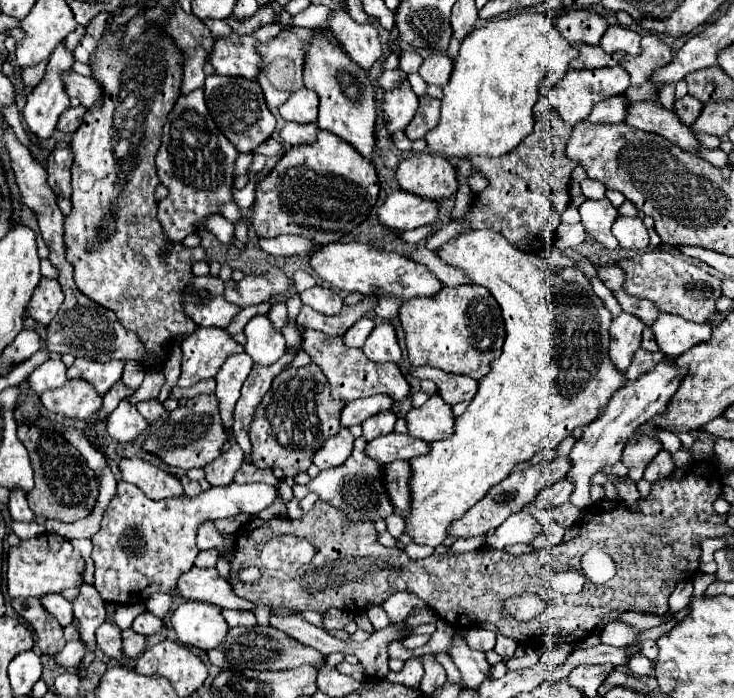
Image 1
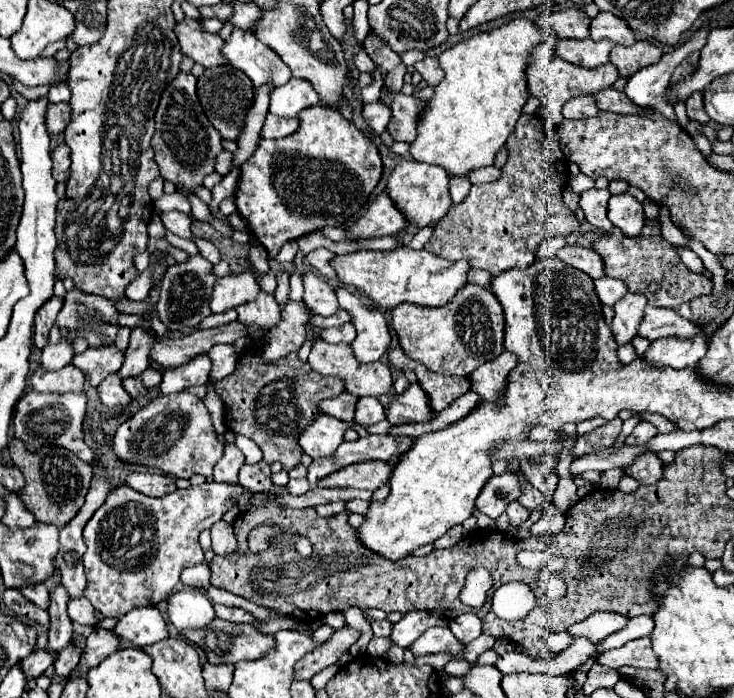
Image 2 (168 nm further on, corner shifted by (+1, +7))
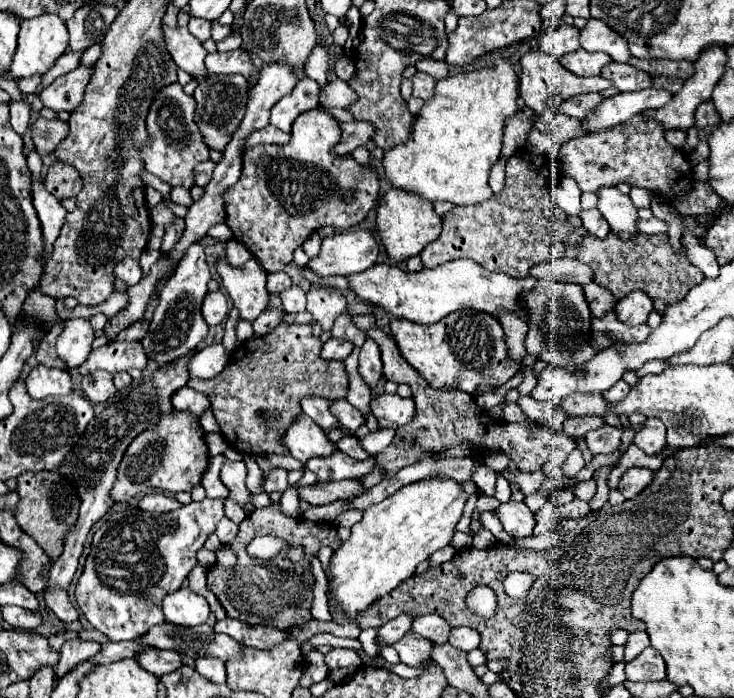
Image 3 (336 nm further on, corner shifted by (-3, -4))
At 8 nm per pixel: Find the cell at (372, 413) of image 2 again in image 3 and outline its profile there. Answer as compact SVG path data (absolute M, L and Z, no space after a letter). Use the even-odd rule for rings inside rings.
M346 399L332 401L330 409L332 409L332 413L338 417L338 421L342 423L342 427L346 427L346 429L356 431L358 427L362 427L362 425L366 423L364 415L362 415L362 413L360 413L356 407L352 407L352 405L350 405Z

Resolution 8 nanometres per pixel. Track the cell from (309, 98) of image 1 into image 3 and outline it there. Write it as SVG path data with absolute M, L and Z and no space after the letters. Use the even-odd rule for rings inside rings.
M312 79L298 81L294 91L284 95L272 107L270 125L278 127L282 131L290 131L292 123L296 121L298 115L302 115L302 111L310 111L310 109L318 107L318 95L320 95L320 85L316 81L312 81Z

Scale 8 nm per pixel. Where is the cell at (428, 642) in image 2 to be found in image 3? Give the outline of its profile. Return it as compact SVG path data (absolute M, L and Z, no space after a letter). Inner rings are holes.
M408 631L408 635L404 635L398 643L394 643L394 649L400 655L400 661L410 667L422 667L426 661L430 661L432 647L434 647L432 641L418 637L412 631Z

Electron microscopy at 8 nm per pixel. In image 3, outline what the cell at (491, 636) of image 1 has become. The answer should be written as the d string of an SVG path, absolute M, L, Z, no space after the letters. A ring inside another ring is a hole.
M452 627L450 631L450 639L448 643L456 649L462 649L462 651L472 651L480 645L480 633L476 633L474 629L470 627Z

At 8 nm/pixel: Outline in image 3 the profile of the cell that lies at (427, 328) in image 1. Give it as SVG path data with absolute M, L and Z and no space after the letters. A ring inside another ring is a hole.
M456 311L434 325L394 319L390 331L402 357L434 389L460 389L472 395L480 385L504 385L520 369L520 363L506 359L506 335L502 325L498 319L492 319L492 315L484 315L484 311Z

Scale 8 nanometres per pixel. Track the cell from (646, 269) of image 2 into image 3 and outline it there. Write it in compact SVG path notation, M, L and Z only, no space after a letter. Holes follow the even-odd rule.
M610 233L606 239L596 239L596 237L584 237L578 259L594 271L594 281L614 293L616 299L626 297L630 291L640 289L644 291L652 301L654 309L658 313L664 313L664 307L678 303L688 295L688 291L704 281L704 275L698 267L690 265L684 253L674 253L668 235L658 233L658 235L646 235L638 233L630 241L618 239L616 233Z

